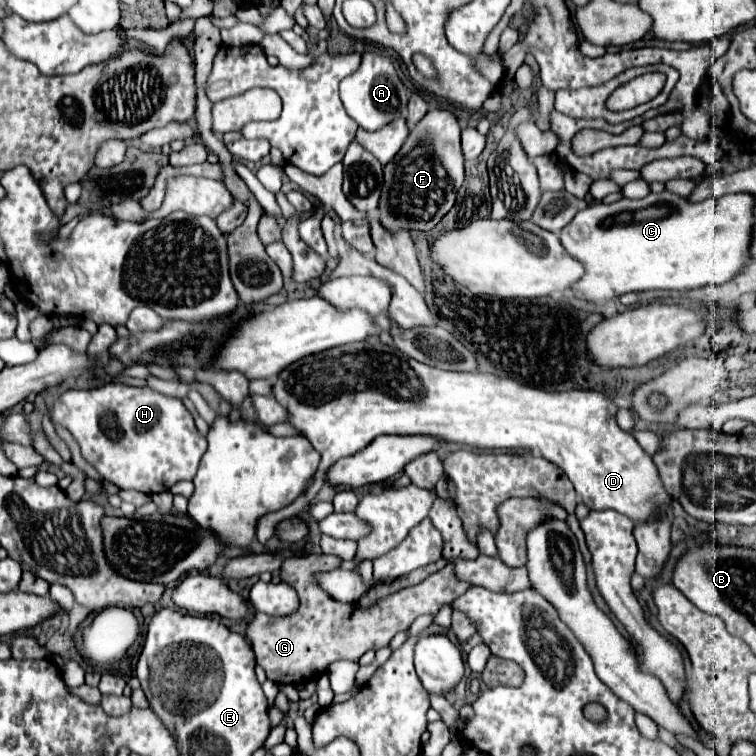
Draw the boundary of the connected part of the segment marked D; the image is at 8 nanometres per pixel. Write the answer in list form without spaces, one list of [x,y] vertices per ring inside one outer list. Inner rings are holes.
[[[374,341],[374,343],[350,343],[350,345],[342,345],[342,347],[334,347],[334,349],[326,349],[322,353],[314,353],[314,355],[308,355],[308,357],[302,357],[300,361],[288,365],[286,369],[282,369],[276,377],[276,381],[272,383],[272,397],[288,411],[288,423],[302,435],[306,437],[314,449],[320,453],[322,461],[318,465],[318,471],[314,475],[314,481],[310,485],[310,489],[314,491],[320,491],[322,485],[324,485],[324,479],[326,479],[326,473],[328,469],[342,457],[348,457],[348,455],[356,455],[360,449],[364,449],[372,439],[376,439],[378,435],[416,435],[416,433],[422,433],[422,435],[434,435],[434,437],[442,437],[450,443],[464,443],[464,445],[474,445],[474,447],[482,447],[482,449],[514,449],[514,451],[530,451],[530,453],[536,453],[544,459],[548,459],[550,463],[558,465],[566,475],[568,479],[572,481],[574,489],[576,489],[576,495],[578,495],[578,501],[582,501],[586,507],[590,509],[614,509],[626,517],[630,517],[634,523],[638,521],[646,521],[646,519],[652,519],[654,515],[658,515],[664,507],[670,505],[670,495],[664,491],[662,487],[662,481],[660,481],[660,475],[658,475],[658,469],[654,465],[654,461],[644,453],[644,449],[638,445],[638,441],[634,439],[632,433],[626,433],[618,427],[616,423],[616,411],[618,407],[614,405],[614,401],[600,393],[600,391],[568,391],[568,393],[546,393],[542,389],[534,389],[534,387],[528,387],[528,385],[522,385],[522,383],[516,383],[514,379],[510,377],[498,377],[498,375],[492,375],[492,373],[454,373],[454,371],[444,371],[444,369],[434,369],[430,365],[424,365],[420,361],[414,361],[410,359],[408,355],[402,355],[396,347],[388,347],[380,341]]]

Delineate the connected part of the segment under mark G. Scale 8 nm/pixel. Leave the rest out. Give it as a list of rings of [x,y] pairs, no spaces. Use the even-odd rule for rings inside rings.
[[[308,555],[308,557],[290,557],[284,559],[282,563],[282,573],[280,577],[296,589],[296,593],[300,595],[300,607],[294,615],[288,617],[270,617],[270,615],[254,615],[254,619],[248,621],[246,625],[246,639],[250,641],[254,655],[256,655],[256,663],[266,671],[266,677],[278,685],[284,683],[302,683],[302,681],[310,681],[314,677],[318,677],[320,673],[326,671],[326,667],[338,659],[348,659],[348,661],[358,661],[366,651],[370,649],[380,649],[386,647],[390,643],[390,639],[400,633],[406,631],[416,617],[420,615],[438,615],[438,611],[444,605],[450,605],[458,595],[462,595],[462,591],[466,591],[470,585],[468,583],[458,583],[458,579],[454,579],[452,567],[444,567],[440,571],[436,571],[434,575],[430,575],[428,579],[424,579],[422,583],[414,585],[414,587],[406,587],[382,601],[378,601],[374,607],[370,609],[360,609],[358,605],[344,605],[332,597],[328,597],[320,585],[314,579],[316,571],[332,571],[340,565],[340,559],[334,555]]]

